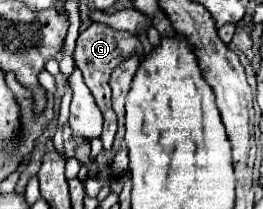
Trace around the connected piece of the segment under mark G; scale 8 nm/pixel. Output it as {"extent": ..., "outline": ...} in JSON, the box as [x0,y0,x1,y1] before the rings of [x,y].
{"extent":[75,22,145,150],"outline":[[[93,22],[87,30],[83,30],[77,38],[77,48],[75,48],[75,64],[77,68],[83,72],[85,84],[89,86],[89,90],[95,96],[97,106],[103,112],[105,118],[105,126],[103,126],[103,134],[101,134],[101,142],[103,142],[103,150],[111,150],[113,146],[113,138],[117,132],[117,118],[115,112],[111,108],[111,88],[109,88],[109,74],[115,66],[119,66],[123,60],[131,58],[131,56],[139,56],[139,60],[145,58],[143,52],[143,44],[139,42],[139,38],[135,34],[123,34],[113,30],[111,26],[105,26],[101,22]]]}

